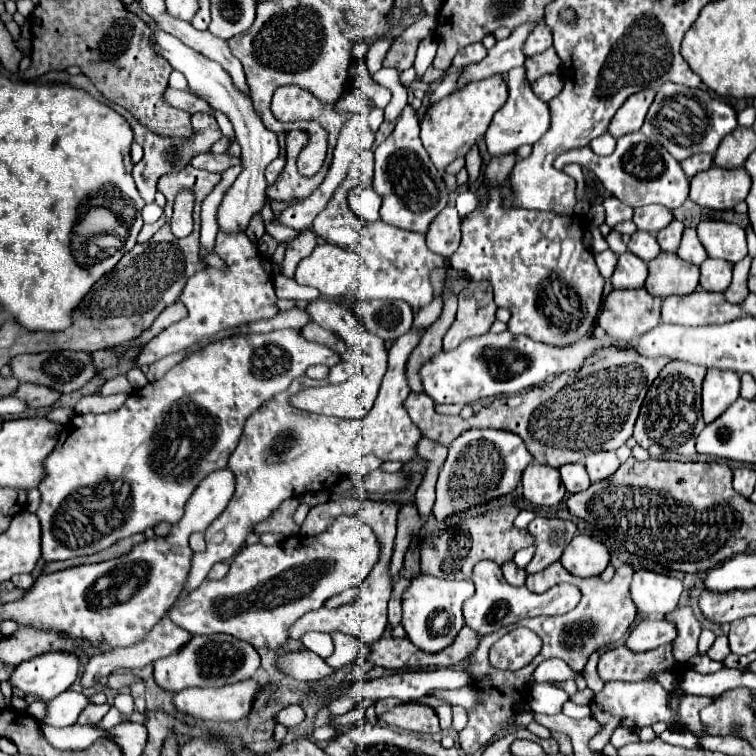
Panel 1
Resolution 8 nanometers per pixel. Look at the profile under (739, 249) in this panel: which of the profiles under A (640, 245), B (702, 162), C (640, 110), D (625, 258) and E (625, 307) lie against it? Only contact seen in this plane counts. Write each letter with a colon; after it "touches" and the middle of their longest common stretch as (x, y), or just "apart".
A: apart
B: apart
C: apart
D: apart
E: apart

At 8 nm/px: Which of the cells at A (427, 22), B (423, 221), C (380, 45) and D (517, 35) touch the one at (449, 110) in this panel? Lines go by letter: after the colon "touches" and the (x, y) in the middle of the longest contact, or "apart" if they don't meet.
A: apart
B: touches (425, 149)
C: apart
D: touches (480, 79)

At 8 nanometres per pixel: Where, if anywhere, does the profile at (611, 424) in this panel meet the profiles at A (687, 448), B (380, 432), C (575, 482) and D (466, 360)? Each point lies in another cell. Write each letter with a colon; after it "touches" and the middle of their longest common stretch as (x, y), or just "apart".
A: touches (645, 396)
B: touches (409, 416)
C: touches (570, 462)
D: touches (559, 374)

